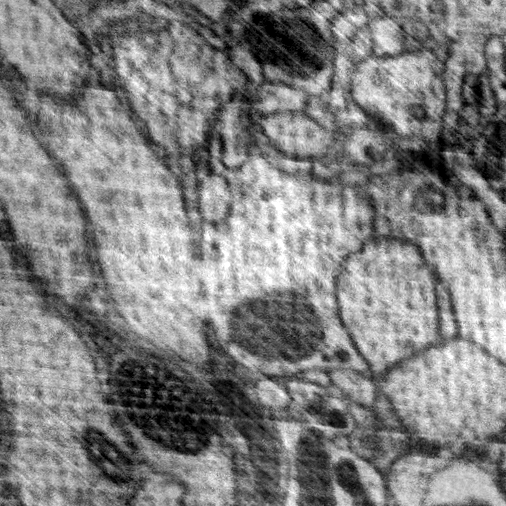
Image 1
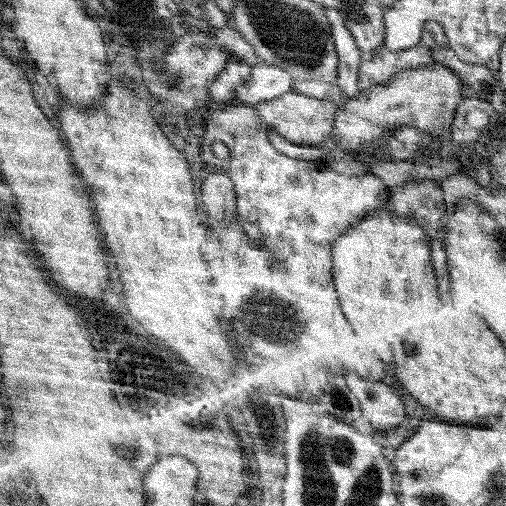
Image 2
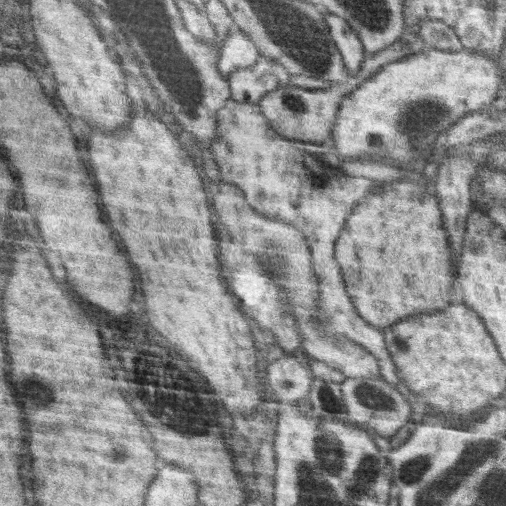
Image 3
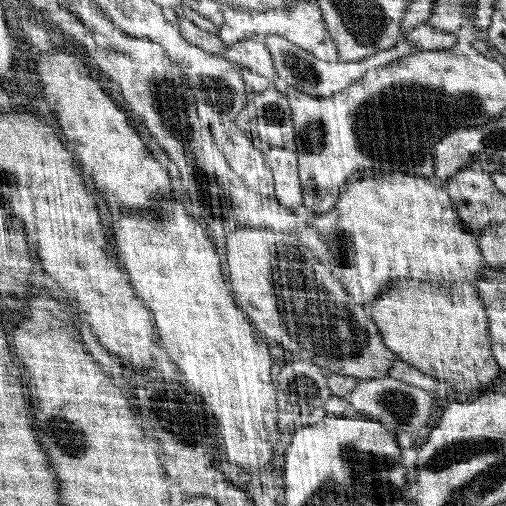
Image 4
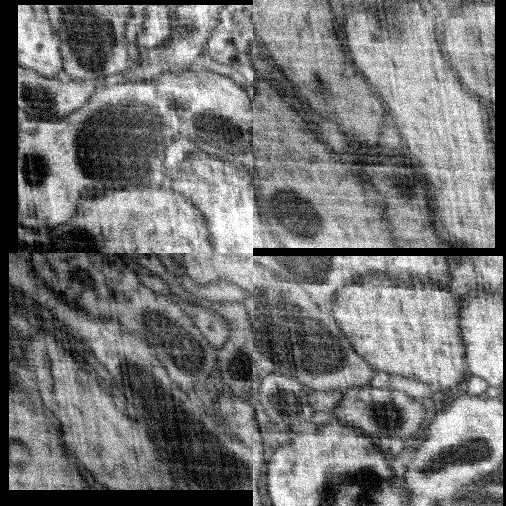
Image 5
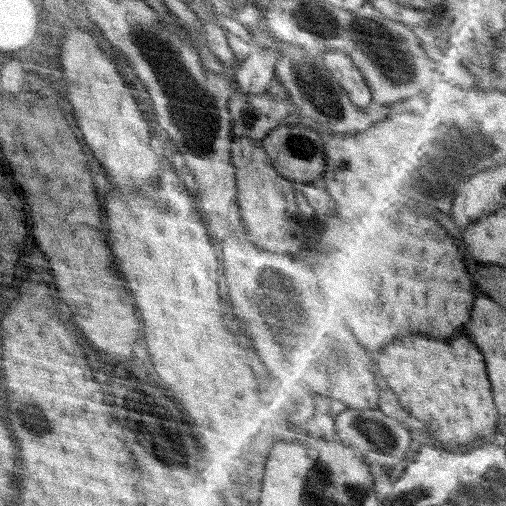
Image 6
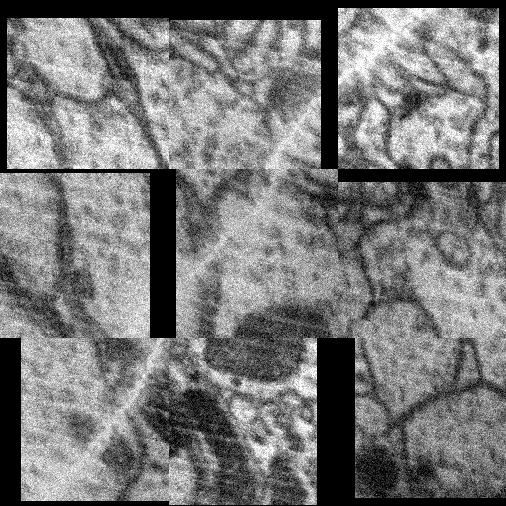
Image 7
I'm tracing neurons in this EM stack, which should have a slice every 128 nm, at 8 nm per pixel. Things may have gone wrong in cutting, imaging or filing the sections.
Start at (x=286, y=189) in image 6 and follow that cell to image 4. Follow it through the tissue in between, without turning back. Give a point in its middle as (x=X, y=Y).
(x=251, y=165)

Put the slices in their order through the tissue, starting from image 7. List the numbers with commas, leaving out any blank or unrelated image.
7, 1, 2, 3, 6, 4, 5

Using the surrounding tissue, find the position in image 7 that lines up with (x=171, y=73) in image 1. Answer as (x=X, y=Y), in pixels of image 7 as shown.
(x=179, y=118)

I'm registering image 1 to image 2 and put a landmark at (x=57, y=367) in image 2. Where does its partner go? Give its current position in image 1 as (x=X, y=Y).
(x=65, y=392)

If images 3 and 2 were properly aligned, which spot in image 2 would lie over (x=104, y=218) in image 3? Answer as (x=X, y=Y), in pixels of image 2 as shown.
(x=96, y=221)

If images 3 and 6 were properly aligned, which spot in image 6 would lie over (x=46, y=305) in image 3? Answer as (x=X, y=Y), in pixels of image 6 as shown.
(x=37, y=322)

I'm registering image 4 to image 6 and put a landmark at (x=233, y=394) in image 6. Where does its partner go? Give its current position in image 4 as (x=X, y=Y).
(x=244, y=368)

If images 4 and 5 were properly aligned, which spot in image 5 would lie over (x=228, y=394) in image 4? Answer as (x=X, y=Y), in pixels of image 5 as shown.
(x=446, y=155)

